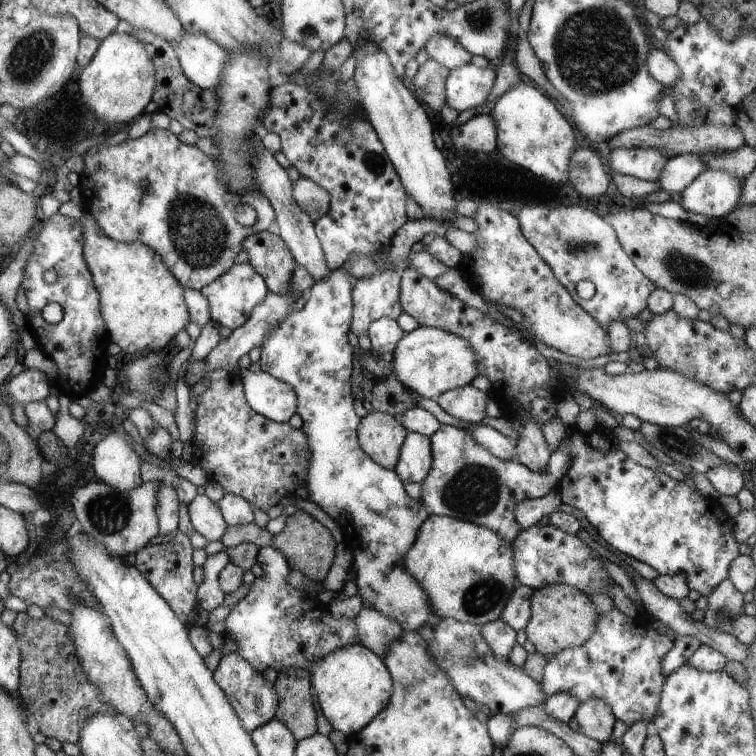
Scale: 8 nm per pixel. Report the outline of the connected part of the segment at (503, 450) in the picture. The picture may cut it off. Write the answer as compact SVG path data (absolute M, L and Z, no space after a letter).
M480 423L470 426L466 431L471 433L479 444L490 450L500 460L512 461L514 459L517 461L518 444L514 439L508 438L498 430L483 426Z

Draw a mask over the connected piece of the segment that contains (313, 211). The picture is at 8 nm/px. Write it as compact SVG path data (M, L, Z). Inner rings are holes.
M301 175L292 181L292 198L313 222L327 216L331 209L331 197L327 190Z

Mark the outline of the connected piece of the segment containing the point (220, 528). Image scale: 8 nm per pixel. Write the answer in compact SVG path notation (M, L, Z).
M202 491L188 504L188 512L194 530L208 542L221 540L228 529L220 508L203 495Z

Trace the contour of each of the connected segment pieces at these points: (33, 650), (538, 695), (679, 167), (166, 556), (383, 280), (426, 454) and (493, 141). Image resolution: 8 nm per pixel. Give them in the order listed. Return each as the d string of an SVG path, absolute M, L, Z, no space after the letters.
M25 611L17 614L11 627L18 637L22 658L17 690L28 712L32 712L34 730L42 732L45 737L57 739L60 743L77 744L80 730L90 716L98 712L116 713L112 706L99 699L98 688L88 682L80 658L76 656L72 632L66 624L60 624L47 615L41 620L34 620Z
M444 618L433 630L433 639L428 642L432 648L432 658L436 664L440 664L440 670L451 678L460 696L473 700L478 708L487 706L492 716L499 713L510 715L522 708L544 706L546 696L540 683L527 676L522 667L495 656L478 625Z
M698 155L674 156L668 160L658 184L662 191L670 195L682 193L707 170L708 164L704 164L703 158Z
M178 531L176 536L164 544L149 544L136 552L134 565L151 582L156 590L162 594L164 601L175 610L175 613L186 622L190 610L199 606L197 591L199 585L194 582L194 564L192 558L193 547L191 538L187 534Z
M386 270L386 272L364 276L357 280L353 291L353 296L357 301L357 312L355 319L352 320L353 332L357 337L366 336L368 328L376 320L383 317L397 320L400 314L403 314L402 300L399 296L402 291L402 274L402 271Z
M410 432L393 472L399 474L403 483L422 484L431 473L433 459L431 438L423 436L422 433Z
M478 114L462 126L456 126L451 132L450 136L452 136L452 142L456 148L488 152L488 154L497 150L498 130L496 130L496 122L490 114Z

